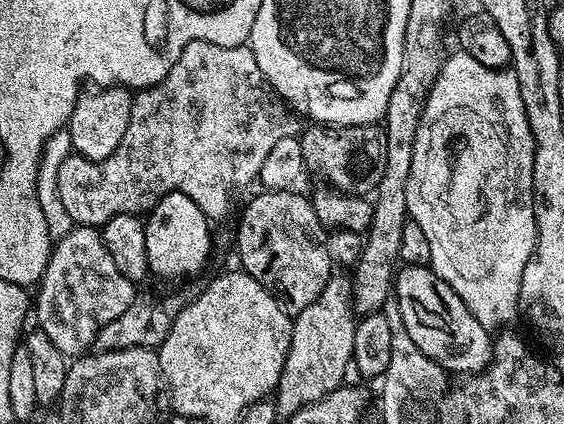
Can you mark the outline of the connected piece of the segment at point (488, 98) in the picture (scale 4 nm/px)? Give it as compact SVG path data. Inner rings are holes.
M457 50L454 56L446 55L441 65L441 74L437 81L429 89L429 96L425 99L425 109L419 122L419 130L415 134L415 154L411 154L411 174L407 178L407 210L409 219L419 222L423 234L427 234L427 242L431 246L431 258L429 264L433 273L439 278L443 278L463 298L467 310L479 318L479 322L484 328L490 330L501 330L513 319L518 319L519 286L523 278L523 266L531 258L531 254L537 245L537 223L533 217L533 155L535 146L533 145L533 135L531 126L527 122L527 114L523 98L519 94L519 82L511 70L504 68L488 68L483 66L483 62L475 62L471 54Z

